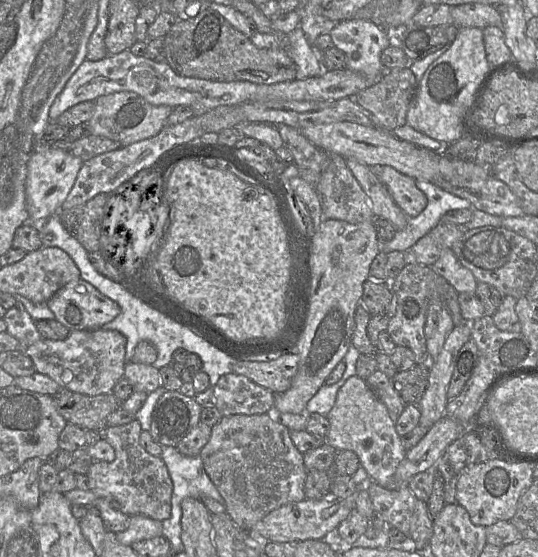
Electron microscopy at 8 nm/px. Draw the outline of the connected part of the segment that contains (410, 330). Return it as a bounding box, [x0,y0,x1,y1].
[386,261,466,365]

